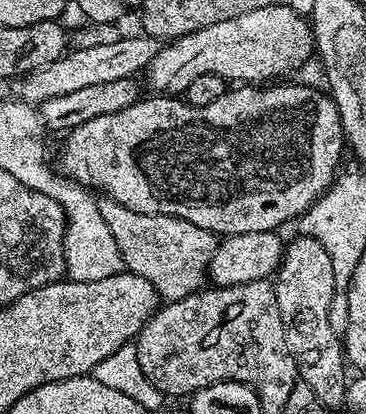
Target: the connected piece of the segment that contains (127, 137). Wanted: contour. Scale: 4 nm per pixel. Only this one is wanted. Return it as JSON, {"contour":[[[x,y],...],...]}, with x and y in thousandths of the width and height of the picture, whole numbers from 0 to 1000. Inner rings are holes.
{"contour":[[[751,198],[738,208],[642,208],[604,227],[593,246],[571,246],[571,256],[546,261],[533,261],[511,249],[508,239],[481,237],[467,227],[413,227],[404,229],[404,242],[402,234],[385,237],[342,266],[320,266],[320,275],[276,275],[265,285],[243,285],[243,295],[221,295],[221,304],[191,312],[169,331],[172,360],[156,367],[158,413],[240,459],[257,459],[284,476],[303,476],[352,507],[374,507],[385,517],[495,527],[505,536],[527,536],[527,546],[549,546],[609,575],[770,553],[768,546],[781,531],[814,534],[844,495],[861,490],[904,452],[921,425],[915,401],[926,391],[926,374],[943,367],[937,307],[926,292],[921,256],[907,246],[902,229],[891,220],[814,198],[773,200],[784,198]]]}

